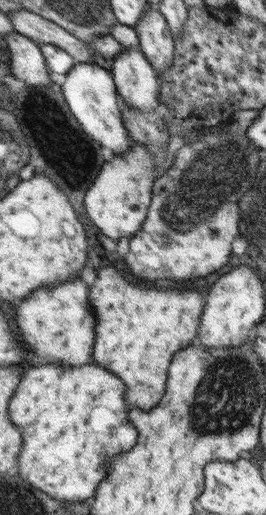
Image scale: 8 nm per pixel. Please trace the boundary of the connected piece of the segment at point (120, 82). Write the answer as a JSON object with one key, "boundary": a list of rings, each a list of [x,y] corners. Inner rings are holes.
{"boundary":[[[127,48],[112,61],[117,95],[125,104],[144,113],[160,110],[159,75],[144,52]]]}

